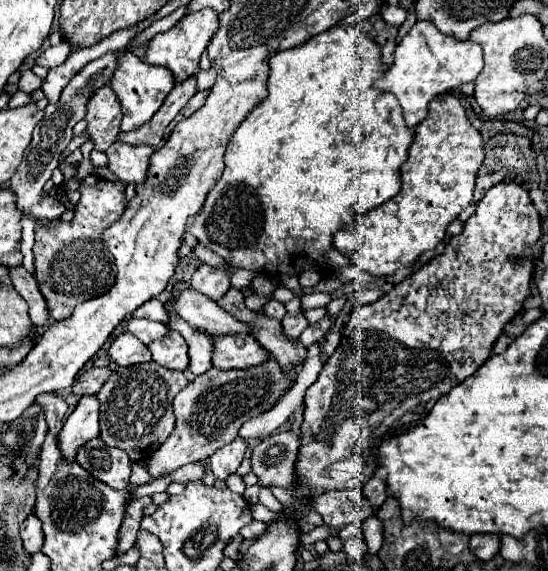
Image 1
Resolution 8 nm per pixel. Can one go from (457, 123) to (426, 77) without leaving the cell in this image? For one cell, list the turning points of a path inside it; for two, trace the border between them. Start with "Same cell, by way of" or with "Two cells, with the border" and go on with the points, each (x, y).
Two cells, with the border (414, 128), (417, 127), (417, 125), (419, 125), (421, 121), (424, 121), (428, 117), (429, 105), (435, 97), (438, 97), (442, 94), (451, 93)

